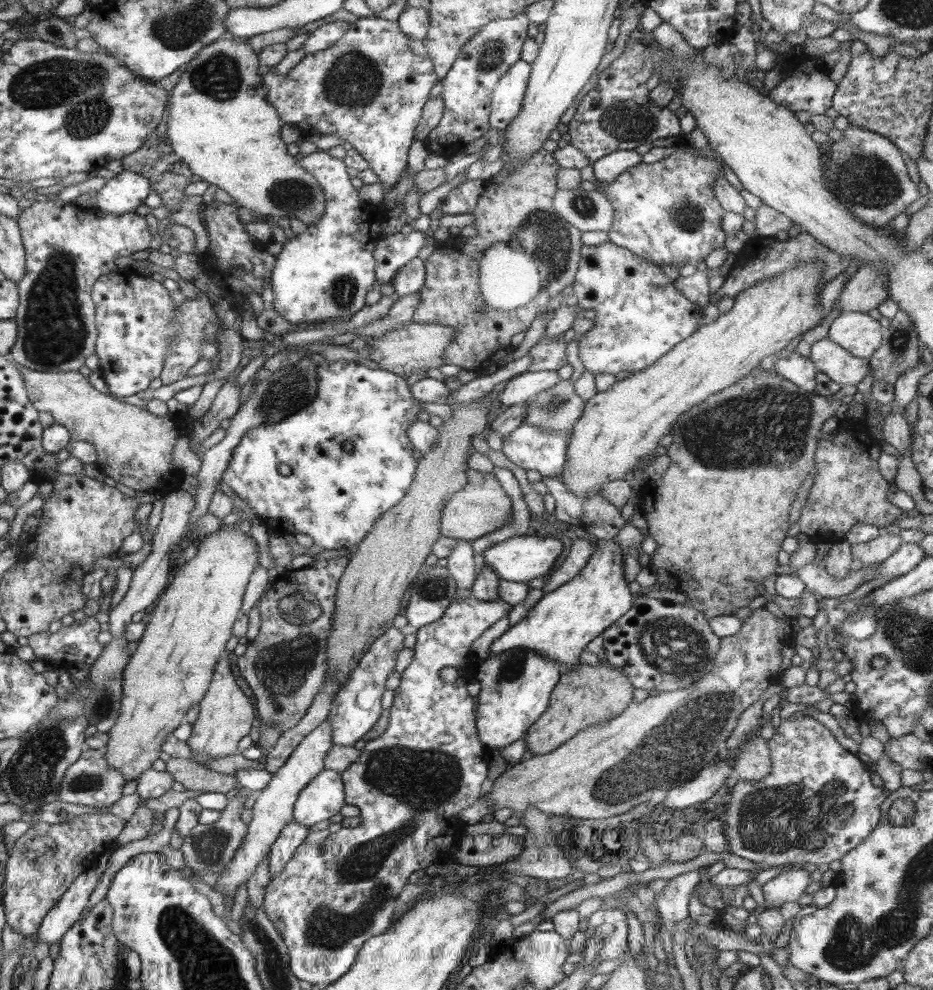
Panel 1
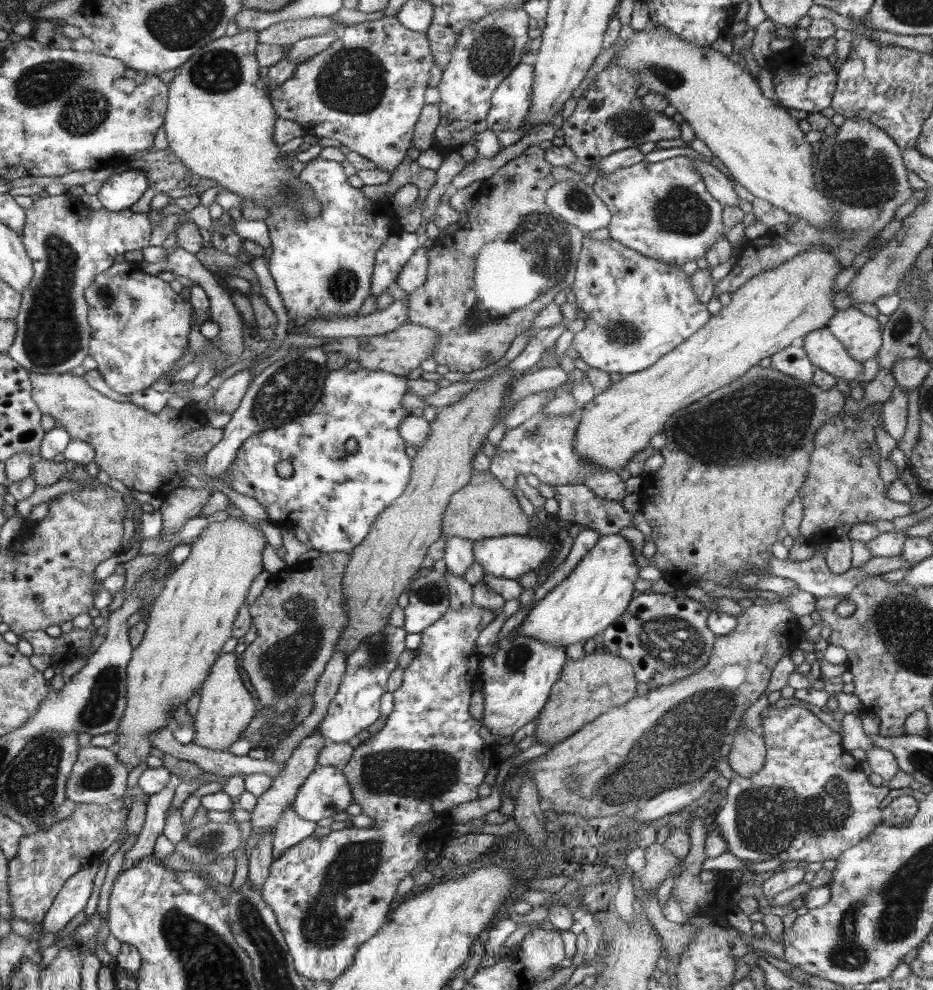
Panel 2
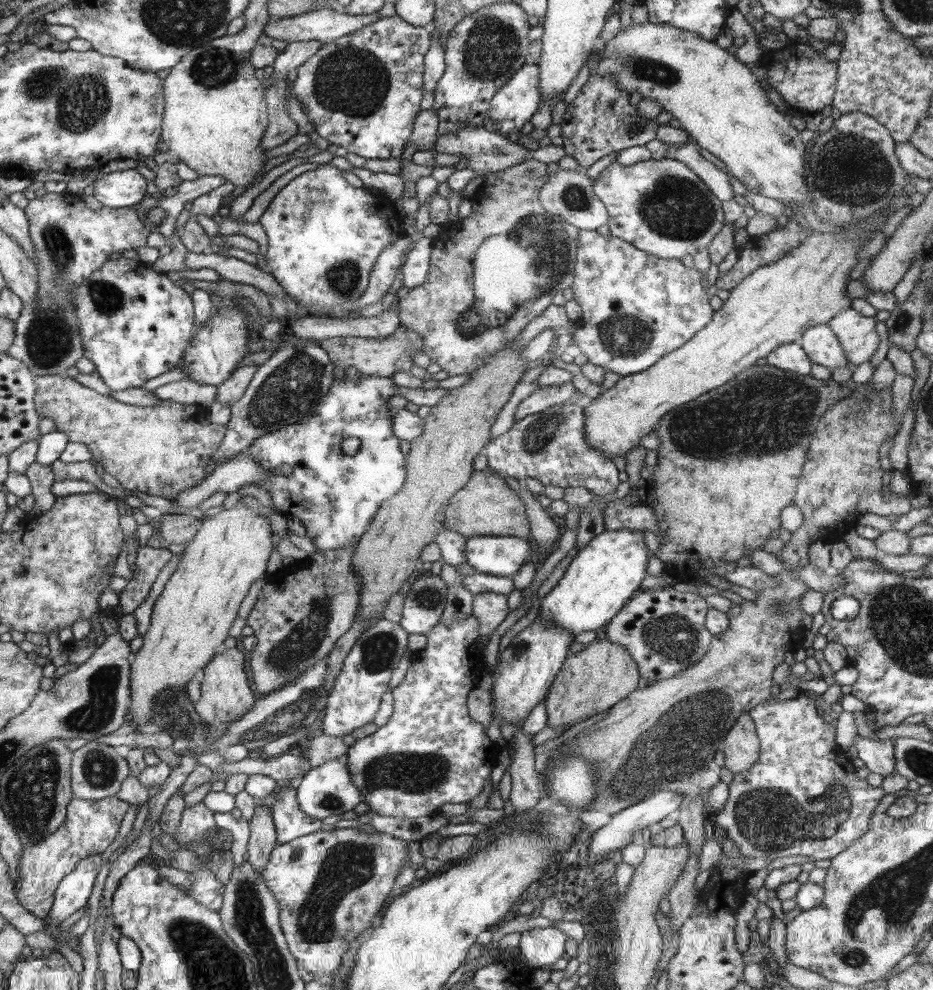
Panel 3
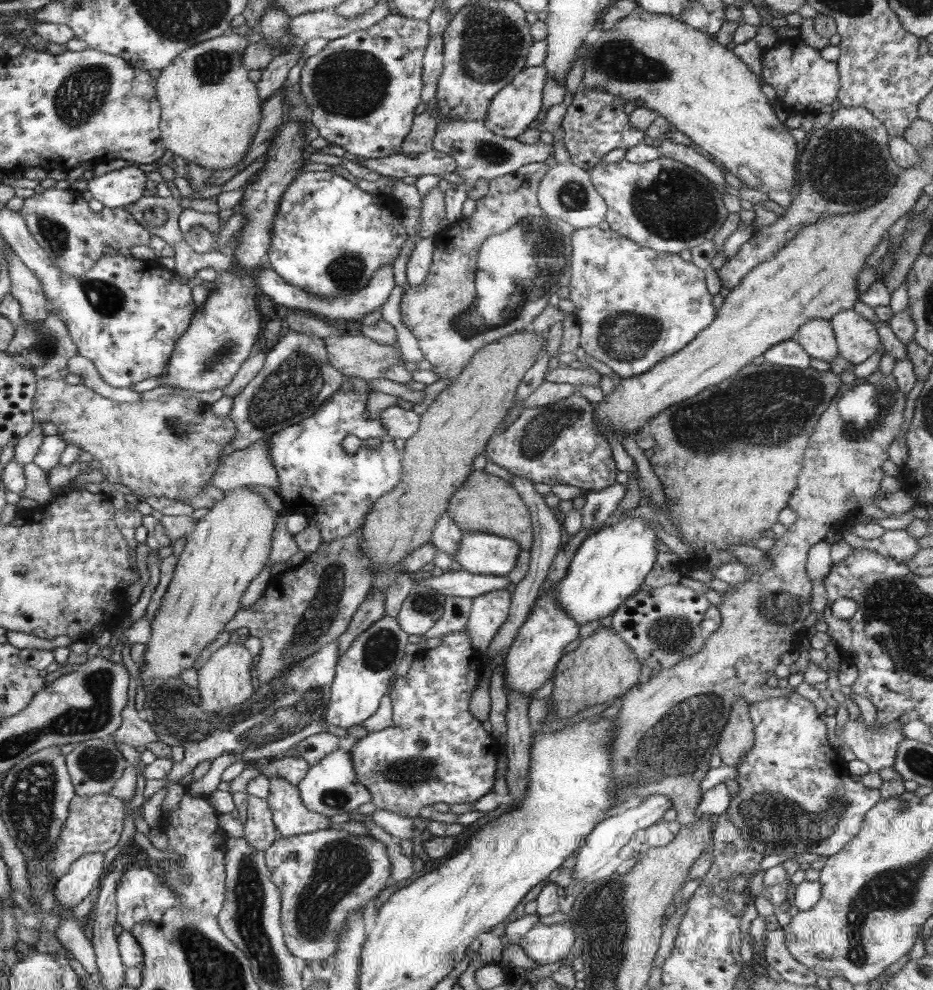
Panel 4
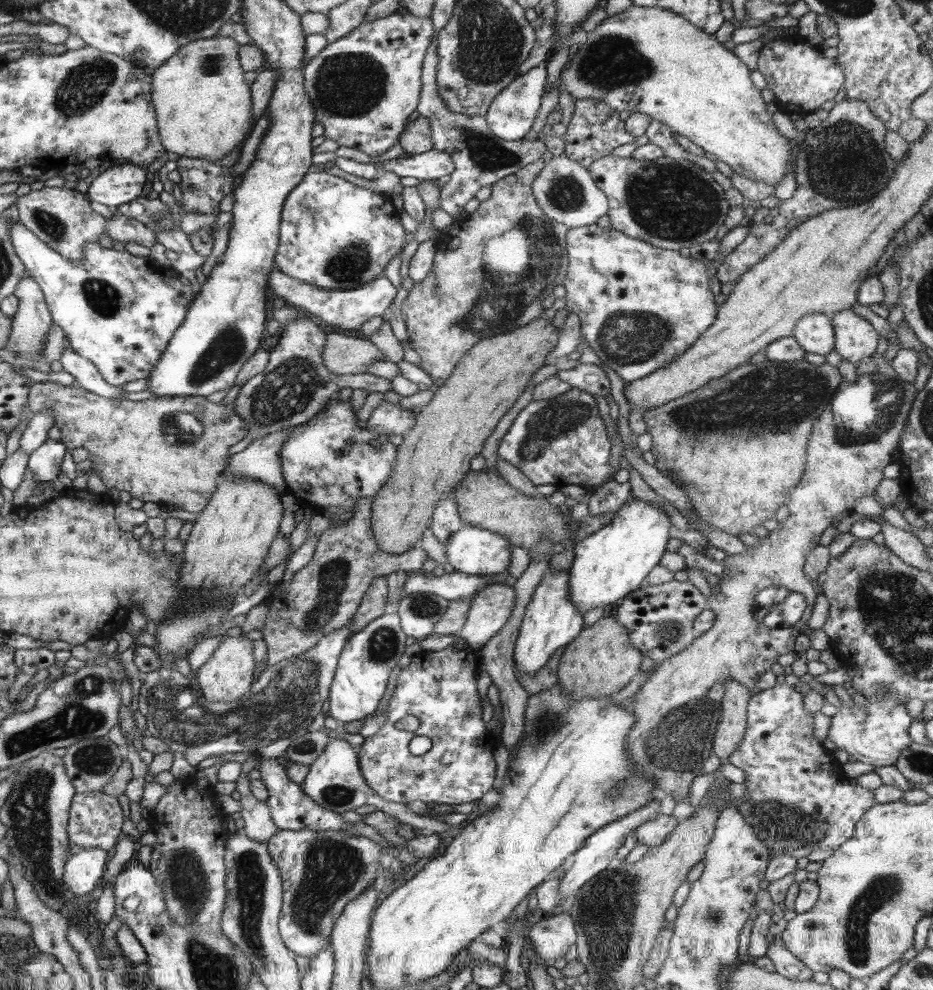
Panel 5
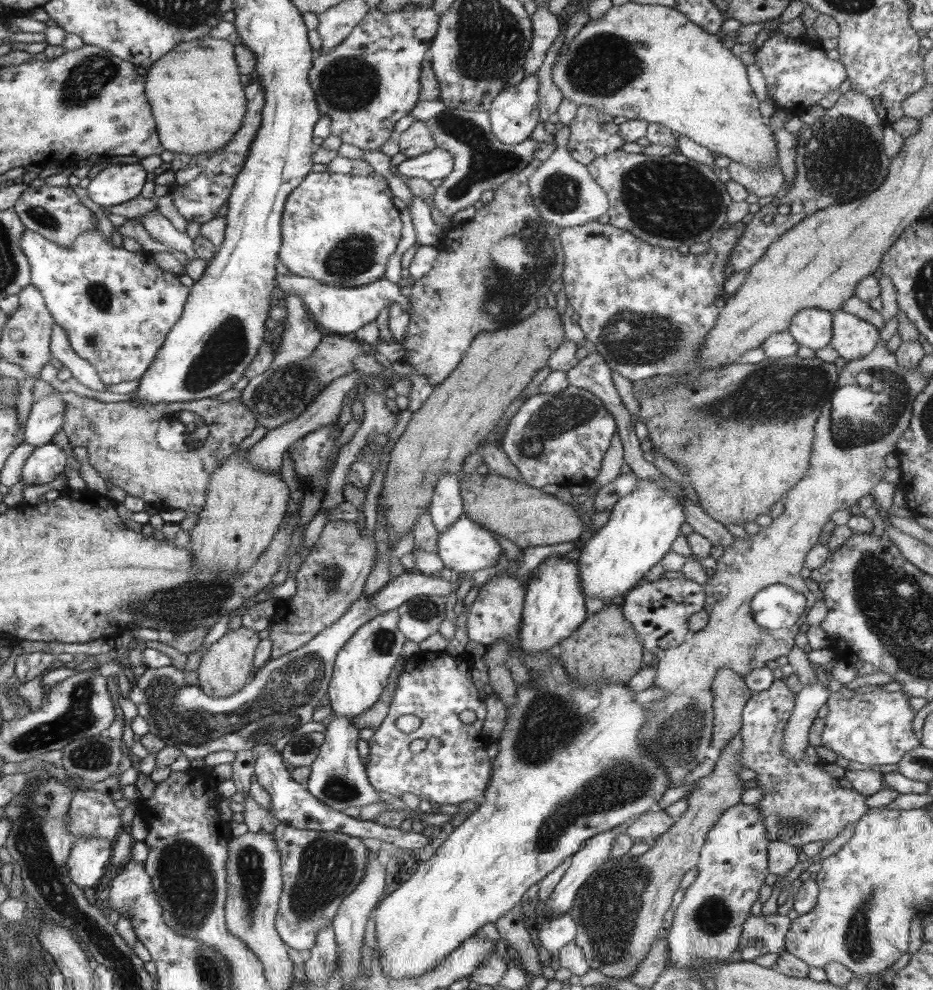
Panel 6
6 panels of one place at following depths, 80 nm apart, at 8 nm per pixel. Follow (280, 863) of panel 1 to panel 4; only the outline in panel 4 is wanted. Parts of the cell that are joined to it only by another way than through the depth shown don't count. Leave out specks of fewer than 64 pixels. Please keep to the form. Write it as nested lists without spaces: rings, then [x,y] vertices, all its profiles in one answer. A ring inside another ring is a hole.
[[[270,776],[267,803],[273,814],[273,825],[281,836],[294,836],[310,832],[328,832],[330,816],[310,812],[300,798],[297,785],[279,776]]]

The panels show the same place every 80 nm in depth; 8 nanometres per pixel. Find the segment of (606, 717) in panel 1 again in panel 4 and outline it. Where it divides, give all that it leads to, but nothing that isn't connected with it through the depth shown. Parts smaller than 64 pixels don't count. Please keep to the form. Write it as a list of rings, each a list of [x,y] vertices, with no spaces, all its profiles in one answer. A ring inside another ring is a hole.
[[[602,622],[592,636],[580,640],[578,648],[565,654],[553,673],[554,686],[550,697],[560,719],[568,719],[568,716],[578,714],[590,706],[613,701],[639,682],[642,665],[638,663],[632,648],[618,638],[608,622]]]

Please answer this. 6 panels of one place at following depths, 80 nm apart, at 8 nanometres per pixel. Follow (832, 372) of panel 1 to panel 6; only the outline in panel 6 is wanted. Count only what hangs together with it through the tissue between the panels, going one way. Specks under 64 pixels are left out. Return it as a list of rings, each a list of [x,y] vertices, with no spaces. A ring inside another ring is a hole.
[[[805,308],[792,317],[787,330],[800,346],[820,350],[831,344],[832,312],[815,308]]]

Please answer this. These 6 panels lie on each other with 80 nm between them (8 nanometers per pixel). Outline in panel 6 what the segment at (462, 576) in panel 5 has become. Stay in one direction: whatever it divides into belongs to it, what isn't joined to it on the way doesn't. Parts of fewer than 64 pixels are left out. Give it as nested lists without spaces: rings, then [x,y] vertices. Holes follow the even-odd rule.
[[[405,571],[390,580],[380,593],[370,597],[362,596],[354,601],[348,613],[302,648],[270,659],[258,670],[253,680],[236,694],[212,698],[198,685],[178,686],[178,674],[174,674],[178,670],[170,665],[147,668],[139,678],[131,682],[129,702],[136,704],[138,714],[150,725],[149,734],[162,739],[167,746],[180,749],[189,761],[200,760],[222,750],[235,753],[253,750],[259,742],[274,743],[287,732],[294,733],[302,725],[313,722],[314,709],[329,704],[327,692],[336,655],[366,622],[378,614],[397,610],[414,596],[435,595],[447,598],[460,587],[461,582],[459,577],[457,582],[448,582],[443,577]]]

